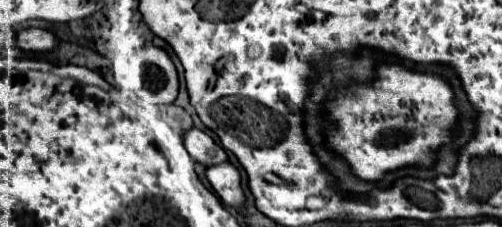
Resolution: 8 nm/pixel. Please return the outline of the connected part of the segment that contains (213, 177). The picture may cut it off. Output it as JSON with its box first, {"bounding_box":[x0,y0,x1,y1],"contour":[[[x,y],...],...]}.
{"bounding_box":[205,161,245,211],"contour":[[[229,161],[211,165],[205,169],[205,177],[211,183],[211,187],[215,189],[215,193],[223,199],[225,205],[231,205],[239,211],[243,209],[245,197],[243,197],[243,189],[241,189],[241,175],[235,165],[231,165]]]}

